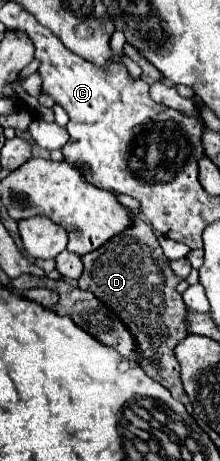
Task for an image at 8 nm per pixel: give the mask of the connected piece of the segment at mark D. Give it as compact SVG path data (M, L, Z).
M129 216L131 226L127 230L113 236L109 242L105 242L105 246L83 256L85 272L79 278L79 288L89 290L101 298L101 302L105 302L105 306L109 306L121 318L121 322L129 326L129 332L133 332L135 340L137 362L191 412L189 398L179 378L179 364L173 354L173 348L179 344L179 340L189 334L185 322L187 306L181 294L175 290L181 280L169 268L169 260L165 258L153 228L139 216Z

